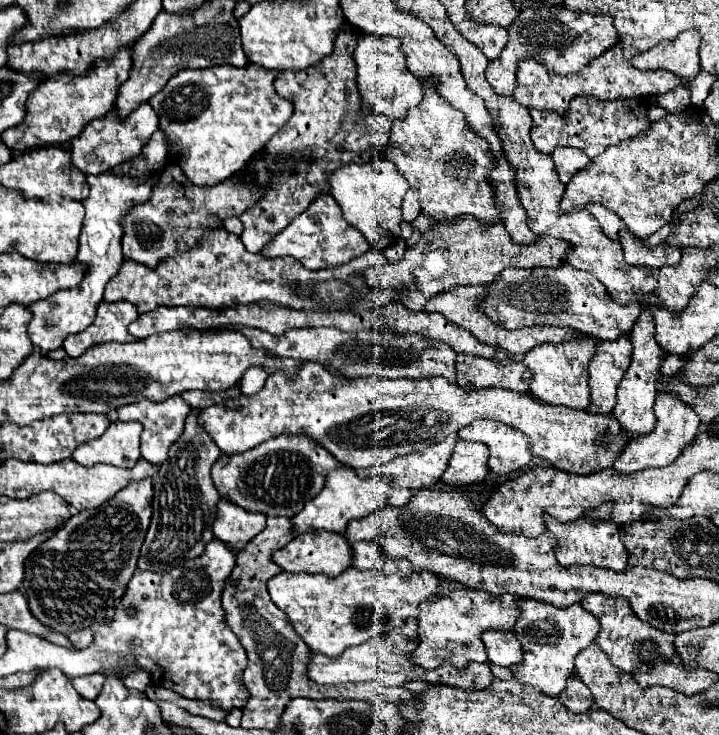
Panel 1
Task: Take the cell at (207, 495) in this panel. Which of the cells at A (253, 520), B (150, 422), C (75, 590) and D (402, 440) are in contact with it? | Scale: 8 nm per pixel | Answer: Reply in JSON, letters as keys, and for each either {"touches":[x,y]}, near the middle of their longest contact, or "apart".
{"A":{"touches":[214,517]},"B":{"touches":[176,439]},"C":{"touches":[149,523]},"D":{"touches":[208,433]}}

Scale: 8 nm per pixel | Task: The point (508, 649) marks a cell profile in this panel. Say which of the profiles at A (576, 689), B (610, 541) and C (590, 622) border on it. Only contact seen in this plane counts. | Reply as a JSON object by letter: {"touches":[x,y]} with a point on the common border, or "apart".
{"A":"apart","B":"apart","C":{"touches":[521,647]}}

